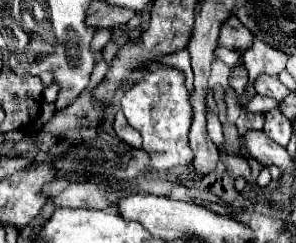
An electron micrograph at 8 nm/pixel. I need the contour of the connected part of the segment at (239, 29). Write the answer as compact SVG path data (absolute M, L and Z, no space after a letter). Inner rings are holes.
M229 17L221 23L221 31L219 31L219 45L221 47L245 51L251 47L251 43L253 43L251 31L237 17Z

